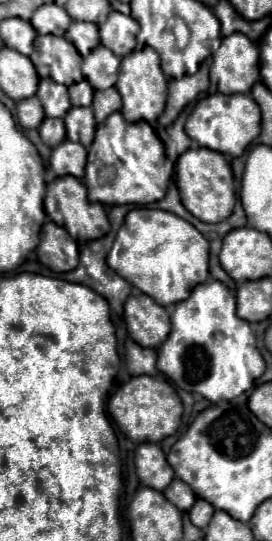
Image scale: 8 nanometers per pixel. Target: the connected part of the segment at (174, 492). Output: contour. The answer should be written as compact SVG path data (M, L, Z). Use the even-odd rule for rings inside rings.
M172 479L172 483L164 489L164 495L180 511L188 511L192 507L192 503L196 501L196 495L192 493L192 489L184 481L180 481L180 479Z

